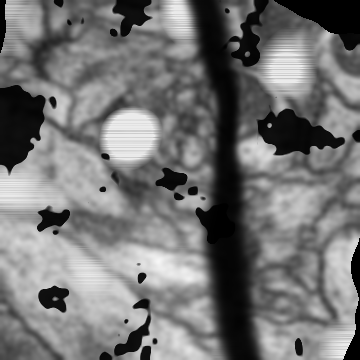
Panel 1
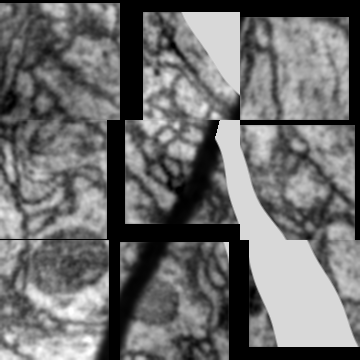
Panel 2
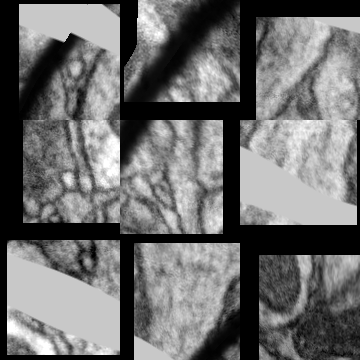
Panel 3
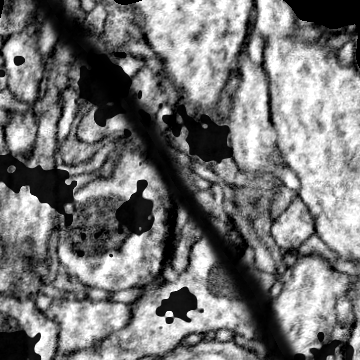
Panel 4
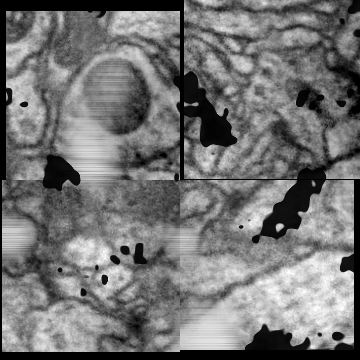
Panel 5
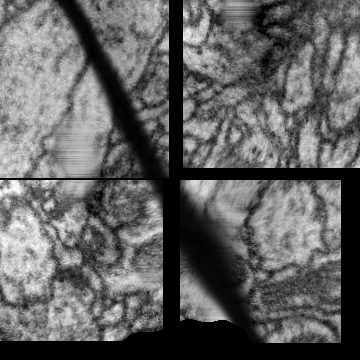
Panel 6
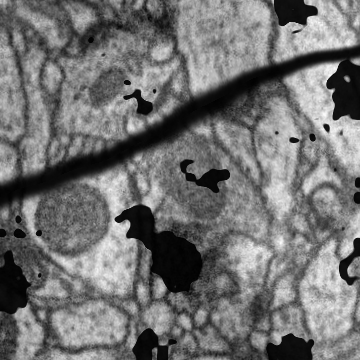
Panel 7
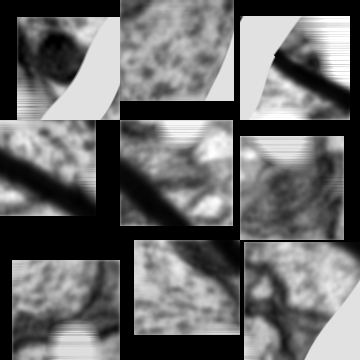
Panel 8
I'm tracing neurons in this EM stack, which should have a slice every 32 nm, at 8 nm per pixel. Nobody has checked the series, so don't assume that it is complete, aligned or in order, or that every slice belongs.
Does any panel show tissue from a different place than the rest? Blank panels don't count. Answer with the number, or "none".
8

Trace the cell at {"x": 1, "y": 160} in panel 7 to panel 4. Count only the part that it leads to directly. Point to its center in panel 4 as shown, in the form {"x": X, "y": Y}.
{"x": 21, "y": 129}

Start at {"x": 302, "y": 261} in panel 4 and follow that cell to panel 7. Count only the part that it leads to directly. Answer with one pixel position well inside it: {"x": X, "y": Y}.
{"x": 327, "y": 296}

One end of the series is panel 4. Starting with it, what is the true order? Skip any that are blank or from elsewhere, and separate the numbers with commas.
4, 2, 6, 1, 5, 3, 7

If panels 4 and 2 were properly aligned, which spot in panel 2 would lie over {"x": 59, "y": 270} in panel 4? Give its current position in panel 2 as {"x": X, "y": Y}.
{"x": 24, "y": 306}

